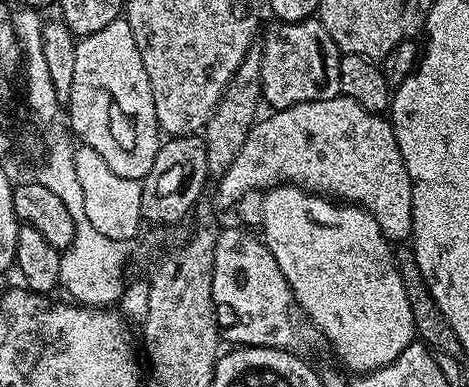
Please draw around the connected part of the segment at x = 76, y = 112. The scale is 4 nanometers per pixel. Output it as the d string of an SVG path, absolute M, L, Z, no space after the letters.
M120 17L104 25L100 33L83 35L77 40L68 110L69 130L79 140L82 138L81 142L85 146L96 149L112 173L139 181L145 179L148 169L152 169L152 161L156 161L160 128L156 121L156 105L152 101L152 85L148 81L148 73L144 73L144 61L140 61L140 49L136 49L136 37L132 37L132 25L128 25L126 18Z

